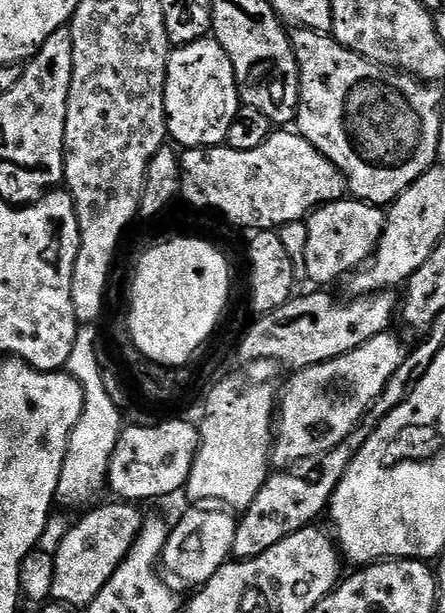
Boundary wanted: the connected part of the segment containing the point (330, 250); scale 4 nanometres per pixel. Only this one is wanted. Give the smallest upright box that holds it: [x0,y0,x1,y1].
[305,200,386,288]

